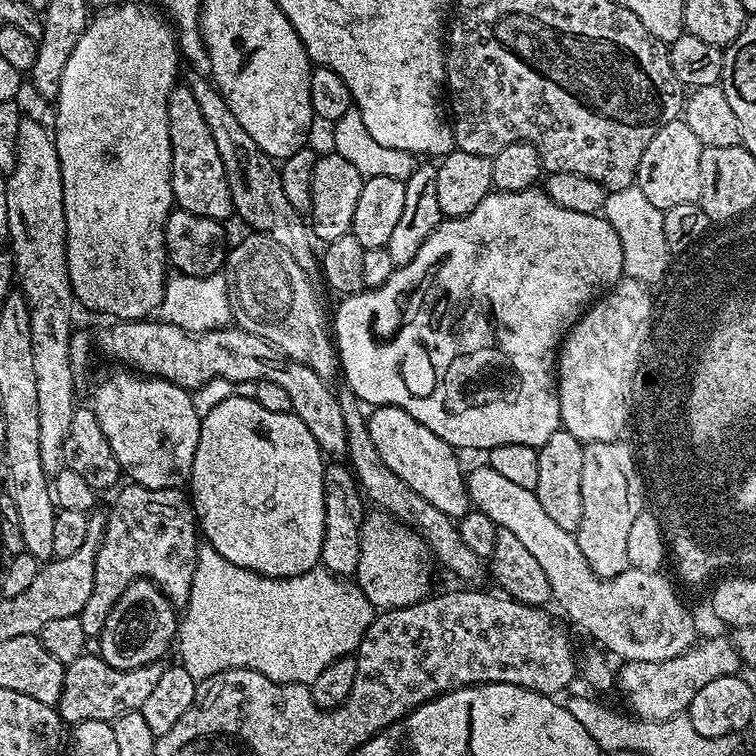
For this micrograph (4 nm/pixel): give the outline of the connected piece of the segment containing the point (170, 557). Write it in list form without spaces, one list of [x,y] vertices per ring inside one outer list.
[[[129,483],[127,487],[121,487],[115,493],[116,501],[112,509],[107,509],[104,537],[96,547],[94,586],[79,615],[82,630],[86,630],[90,638],[99,637],[110,610],[126,586],[135,580],[146,579],[157,584],[160,593],[177,610],[187,605],[194,582],[198,521],[191,499],[185,493],[183,496],[180,488],[147,488],[134,483]]]

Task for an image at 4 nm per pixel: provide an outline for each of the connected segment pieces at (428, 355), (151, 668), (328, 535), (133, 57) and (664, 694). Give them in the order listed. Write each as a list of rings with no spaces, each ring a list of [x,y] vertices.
[[[539,187],[527,188],[521,192],[493,191],[482,202],[478,202],[478,206],[474,206],[474,210],[470,214],[442,219],[437,228],[426,238],[426,242],[423,242],[422,248],[414,255],[413,260],[407,262],[406,265],[397,267],[396,272],[390,274],[390,278],[386,278],[386,282],[382,286],[356,292],[353,294],[356,300],[351,296],[345,296],[339,301],[339,304],[344,307],[344,312],[341,312],[341,310],[337,308],[334,312],[334,314],[340,318],[340,334],[334,338],[334,347],[338,353],[338,368],[342,373],[342,380],[344,376],[346,388],[352,391],[360,402],[368,406],[379,406],[382,404],[398,406],[411,414],[419,424],[426,426],[434,434],[438,434],[438,438],[442,438],[447,444],[452,445],[452,447],[457,450],[463,450],[463,448],[481,448],[481,450],[487,450],[494,446],[502,446],[503,444],[530,444],[533,446],[545,444],[554,433],[561,431],[562,428],[560,423],[560,394],[558,391],[558,353],[568,333],[571,332],[572,327],[576,325],[576,321],[584,315],[586,306],[595,304],[605,292],[619,284],[623,276],[624,259],[622,258],[620,239],[616,231],[608,225],[608,221],[604,219],[603,215],[576,213],[574,210],[564,209],[562,206],[556,205],[547,193]]]
[[[96,654],[79,656],[64,670],[62,694],[58,705],[60,719],[65,725],[75,726],[87,720],[111,722],[122,714],[135,712],[140,709],[142,702],[146,702],[146,697],[154,691],[154,685],[162,679],[164,670],[165,665],[160,662],[122,670],[110,666]]]
[[[325,463],[324,505],[326,506],[326,530],[322,542],[320,564],[327,568],[333,576],[355,577],[360,553],[360,527],[366,515],[366,500],[357,484],[354,472],[347,463]]]
[[[122,2],[117,8],[97,11],[89,19],[88,28],[82,34],[82,38],[78,38],[78,46],[74,46],[74,54],[70,54],[70,62],[66,62],[66,70],[62,70],[60,94],[54,101],[54,107],[56,107],[54,139],[58,150],[62,190],[64,191],[64,217],[66,218],[66,238],[68,239],[68,277],[72,283],[72,295],[79,303],[81,300],[86,307],[93,308],[96,312],[105,312],[108,316],[116,316],[112,318],[120,322],[143,320],[151,317],[159,309],[164,297],[166,273],[170,268],[168,251],[164,245],[164,227],[169,214],[174,210],[168,99],[173,88],[178,84],[176,71],[179,70],[180,64],[182,65],[182,55],[173,25],[155,7],[152,8],[147,8],[144,4]]]
[[[716,636],[697,641],[670,661],[627,661],[618,672],[618,691],[641,720],[664,721],[685,713],[694,694],[715,678],[735,675],[741,668],[740,652],[729,637]]]

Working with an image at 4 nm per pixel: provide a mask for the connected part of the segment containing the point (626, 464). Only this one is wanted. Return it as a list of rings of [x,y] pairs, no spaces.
[[[607,440],[597,444],[584,444],[582,454],[582,498],[584,499],[584,517],[574,533],[576,544],[582,548],[586,561],[592,567],[594,574],[603,579],[614,579],[630,567],[627,556],[627,534],[630,533],[631,523],[640,512],[645,511],[646,502],[640,499],[640,490],[646,486],[643,475],[636,473],[638,456],[625,442]]]

